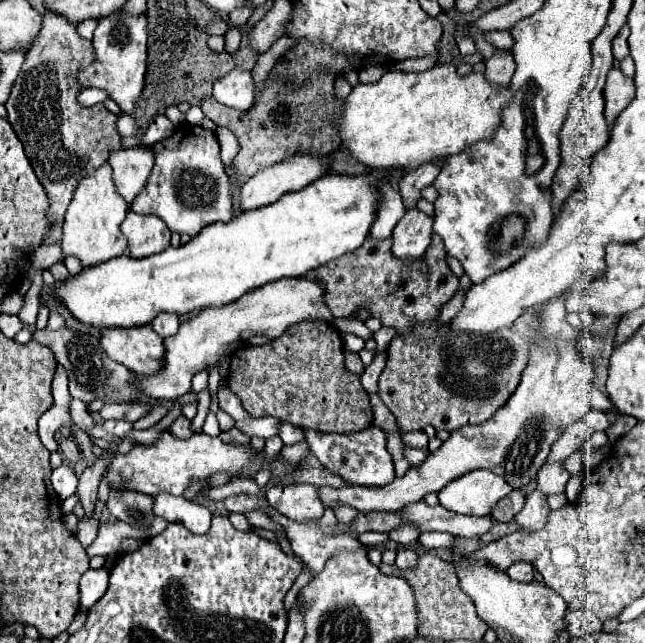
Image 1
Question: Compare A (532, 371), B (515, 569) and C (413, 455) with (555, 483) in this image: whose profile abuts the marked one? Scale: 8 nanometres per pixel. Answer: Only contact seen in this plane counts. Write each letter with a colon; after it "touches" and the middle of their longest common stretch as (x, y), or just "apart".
A: touches (539, 469)
B: apart
C: apart

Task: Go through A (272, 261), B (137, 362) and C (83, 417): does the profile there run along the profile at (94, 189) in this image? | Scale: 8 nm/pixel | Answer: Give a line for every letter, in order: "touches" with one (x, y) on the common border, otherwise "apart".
A: touches (105, 261)
B: apart
C: apart

